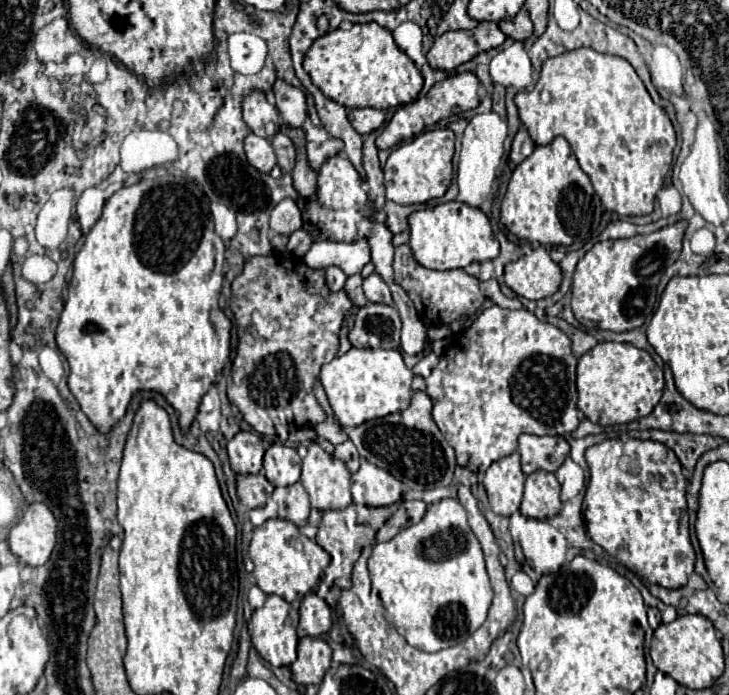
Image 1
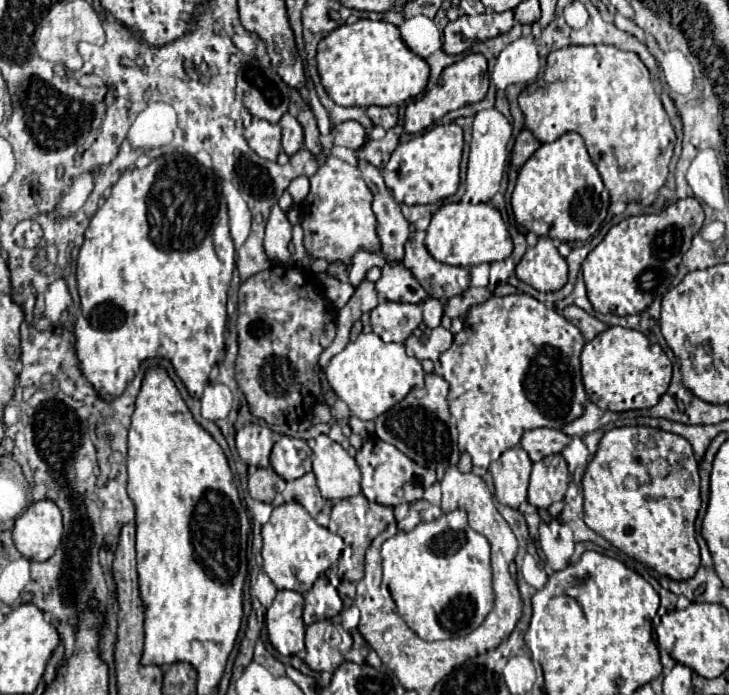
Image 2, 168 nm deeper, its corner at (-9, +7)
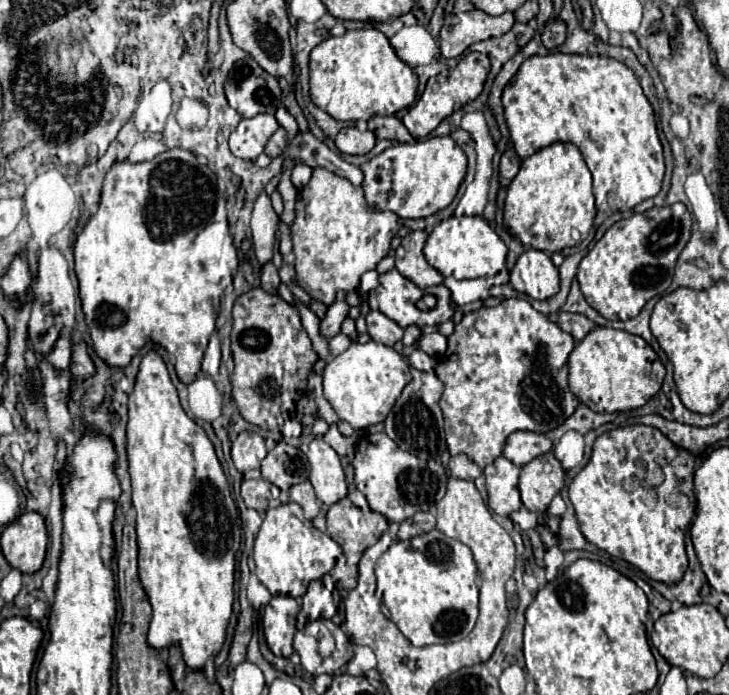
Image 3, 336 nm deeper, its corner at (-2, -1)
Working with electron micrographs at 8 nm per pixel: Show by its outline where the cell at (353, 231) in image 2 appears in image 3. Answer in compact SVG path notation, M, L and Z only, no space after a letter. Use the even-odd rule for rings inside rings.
M315 167L311 181L299 191L297 217L291 227L295 273L301 289L313 299L331 305L337 291L359 289L359 279L365 271L389 253L391 241L397 235L397 215L377 211L365 203L361 187L353 187L347 179Z

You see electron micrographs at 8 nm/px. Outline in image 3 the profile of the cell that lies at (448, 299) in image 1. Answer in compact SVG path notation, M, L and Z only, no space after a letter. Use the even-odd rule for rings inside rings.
M413 231L407 237L403 237L401 245L397 247L395 267L417 287L443 285L445 277L425 261L425 255L423 255L425 239L427 239L425 231Z

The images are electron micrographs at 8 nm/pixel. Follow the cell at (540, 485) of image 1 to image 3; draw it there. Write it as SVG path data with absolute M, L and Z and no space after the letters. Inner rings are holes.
M553 453L535 457L521 469L519 491L525 509L535 513L545 513L553 497L561 491L565 483L565 471Z

